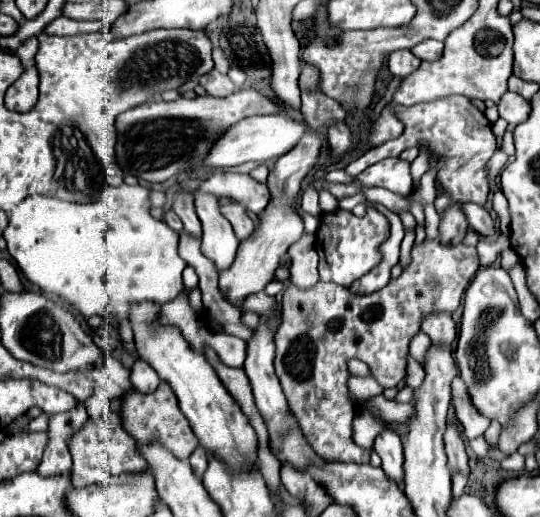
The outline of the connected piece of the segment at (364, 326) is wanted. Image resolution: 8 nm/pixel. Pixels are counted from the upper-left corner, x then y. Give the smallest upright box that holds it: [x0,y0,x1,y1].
[275,238,479,464]

